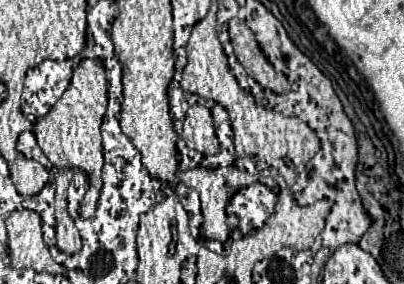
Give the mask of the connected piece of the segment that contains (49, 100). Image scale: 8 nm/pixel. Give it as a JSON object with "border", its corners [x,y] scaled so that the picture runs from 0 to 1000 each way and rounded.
{"border":[[[203,201],[151,222],[111,211],[72,243],[62,275],[62,412],[77,430],[116,401],[168,310],[183,236]]]}

